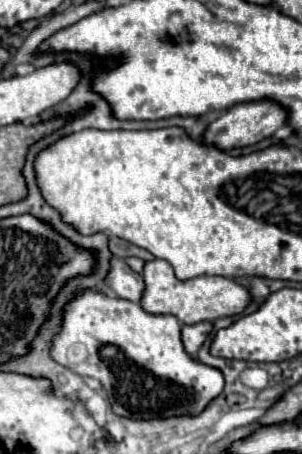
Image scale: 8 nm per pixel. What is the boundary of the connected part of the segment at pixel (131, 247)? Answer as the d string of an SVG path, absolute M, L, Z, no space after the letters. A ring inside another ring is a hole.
M113 236L111 240L109 240L109 248L111 248L111 252L115 254L115 256L119 256L119 258L129 258L129 256L137 256L137 258L141 258L141 260L153 260L153 256L147 252L147 250L143 250L143 248L139 248L139 246L135 246L135 244L131 244L131 242L127 242L127 240L121 240L121 238L117 238L117 236Z

